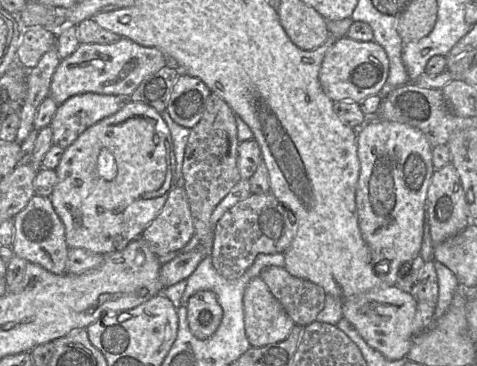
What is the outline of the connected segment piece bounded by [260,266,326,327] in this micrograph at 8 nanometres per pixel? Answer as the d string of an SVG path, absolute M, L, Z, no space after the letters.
M265 267L260 278L295 325L305 327L313 323L324 308L326 293L323 288L291 275L284 267Z

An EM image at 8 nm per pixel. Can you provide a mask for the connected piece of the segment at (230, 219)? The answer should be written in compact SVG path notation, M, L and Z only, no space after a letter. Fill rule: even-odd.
M252 193L245 200L227 210L214 227L211 249L216 271L228 280L240 278L259 254L284 253L290 246L295 228L287 209L272 193Z

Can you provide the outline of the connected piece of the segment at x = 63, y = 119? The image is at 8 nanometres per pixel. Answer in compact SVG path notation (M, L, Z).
M83 93L58 105L52 118L52 143L66 149L87 128L115 114L127 98L116 95Z

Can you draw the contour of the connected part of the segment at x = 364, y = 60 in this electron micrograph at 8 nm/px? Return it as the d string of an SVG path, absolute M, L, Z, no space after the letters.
M340 37L326 51L319 72L324 93L333 101L361 102L371 95L380 94L388 78L388 56L375 41L359 42Z

